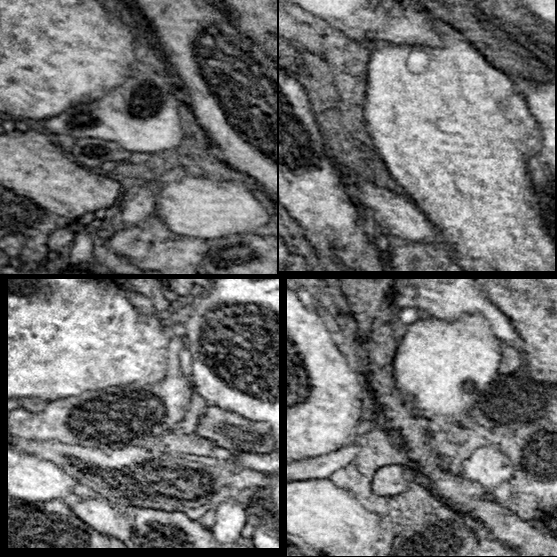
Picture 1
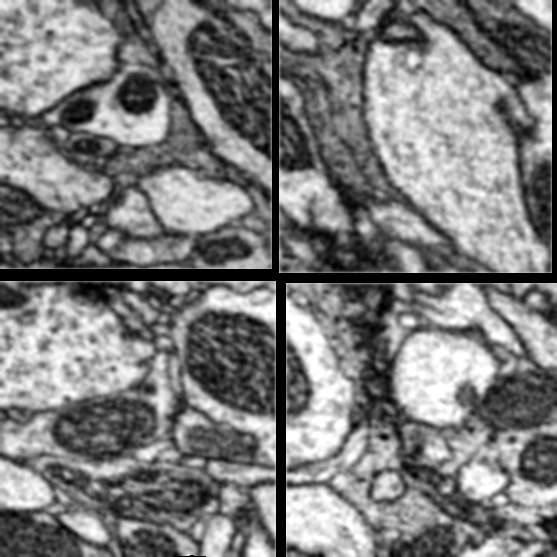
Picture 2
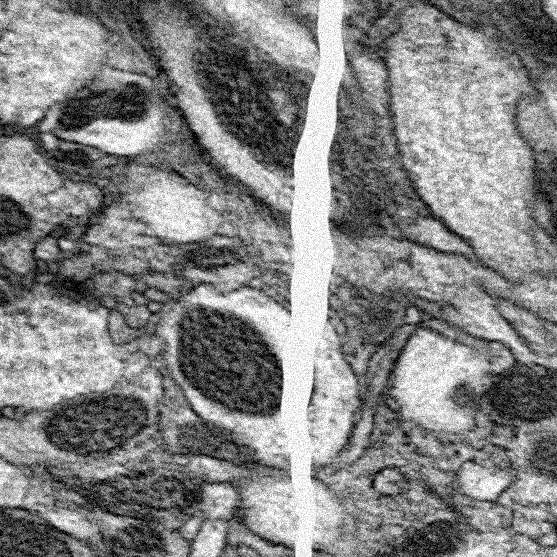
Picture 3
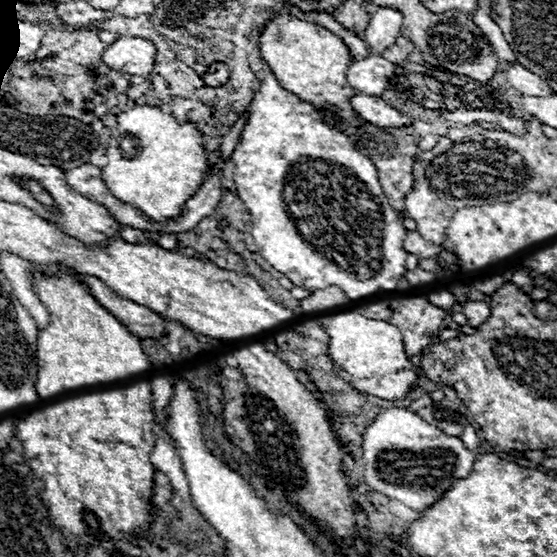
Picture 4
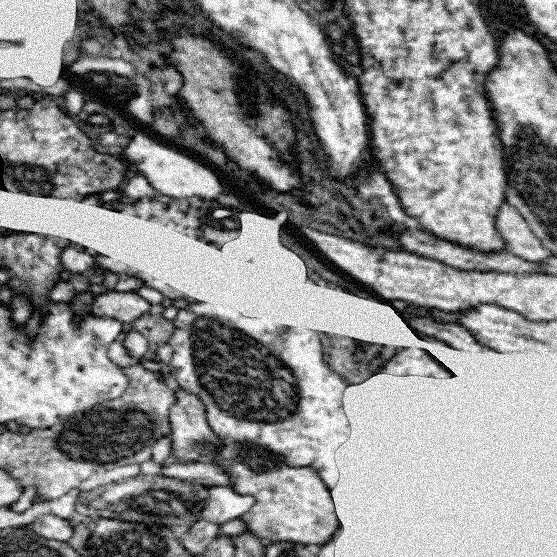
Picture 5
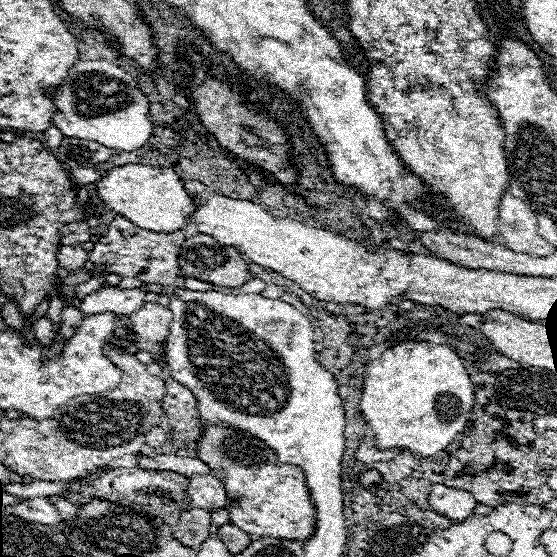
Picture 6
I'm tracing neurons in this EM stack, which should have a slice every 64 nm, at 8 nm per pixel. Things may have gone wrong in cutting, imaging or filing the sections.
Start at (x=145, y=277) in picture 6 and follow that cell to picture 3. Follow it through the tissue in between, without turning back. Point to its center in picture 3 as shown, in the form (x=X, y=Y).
(x=113, y=231)

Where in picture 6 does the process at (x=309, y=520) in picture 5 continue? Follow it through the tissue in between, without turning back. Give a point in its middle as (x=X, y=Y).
(x=271, y=499)

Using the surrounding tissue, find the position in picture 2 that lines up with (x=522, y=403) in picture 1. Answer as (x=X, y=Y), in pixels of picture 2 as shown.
(x=521, y=408)

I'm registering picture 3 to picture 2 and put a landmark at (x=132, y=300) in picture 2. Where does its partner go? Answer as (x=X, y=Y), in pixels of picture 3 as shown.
(x=125, y=298)

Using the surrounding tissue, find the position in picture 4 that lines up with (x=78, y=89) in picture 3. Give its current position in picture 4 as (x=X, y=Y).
(x=438, y=486)

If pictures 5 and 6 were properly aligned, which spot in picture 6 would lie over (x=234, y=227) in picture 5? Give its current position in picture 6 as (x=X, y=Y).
(x=218, y=265)

